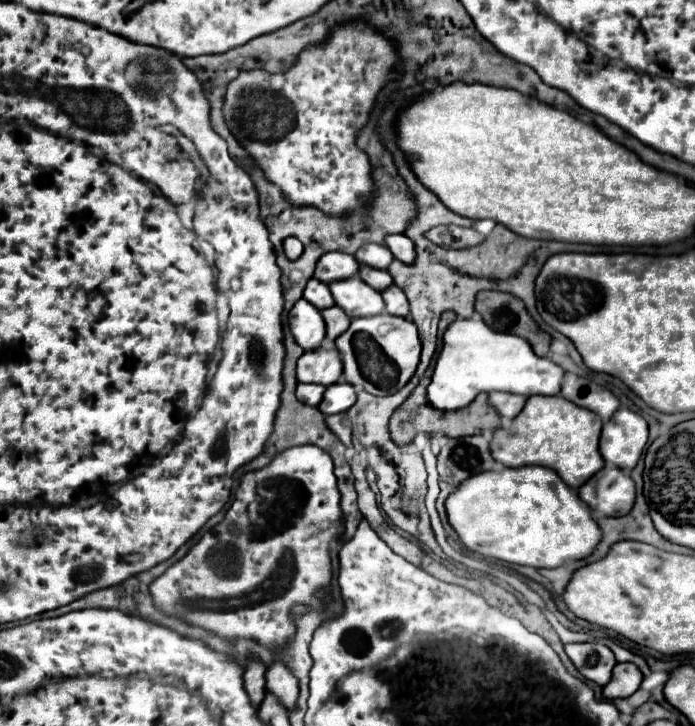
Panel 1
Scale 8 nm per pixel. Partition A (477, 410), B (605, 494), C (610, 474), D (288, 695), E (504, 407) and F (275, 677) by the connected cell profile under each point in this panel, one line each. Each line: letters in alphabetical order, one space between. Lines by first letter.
A
B C
D F
E

